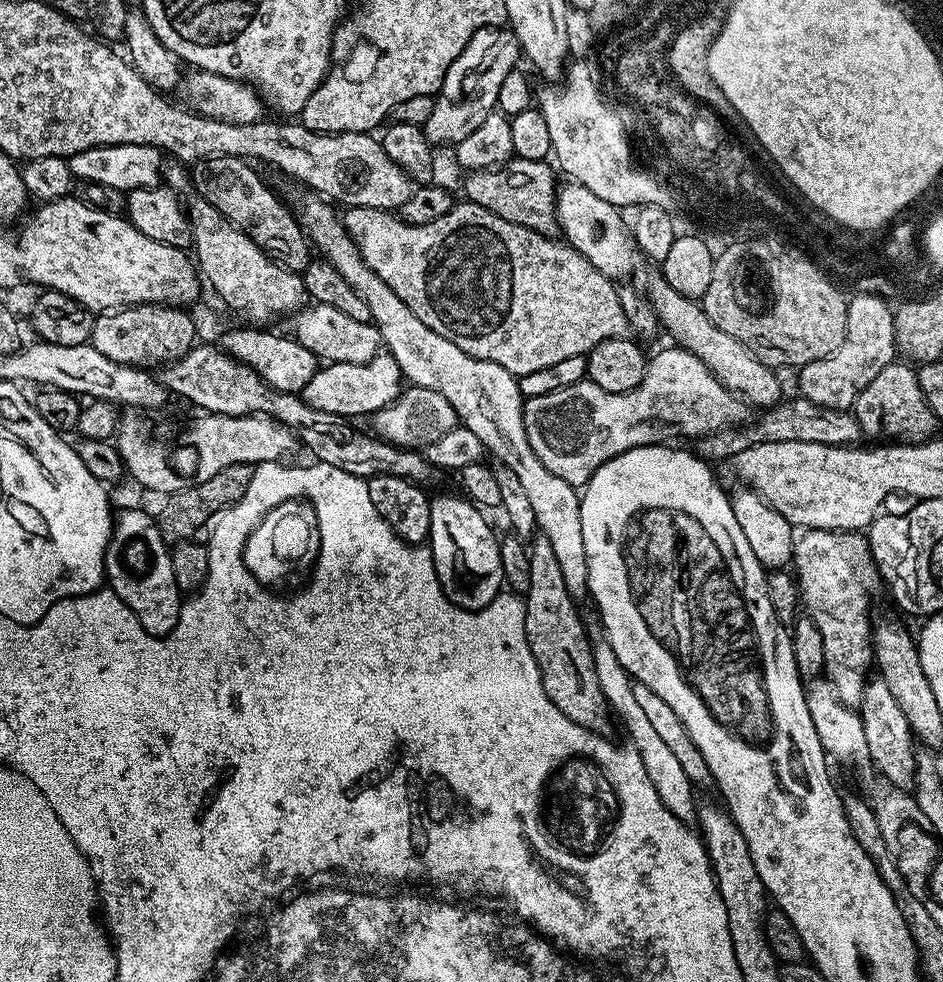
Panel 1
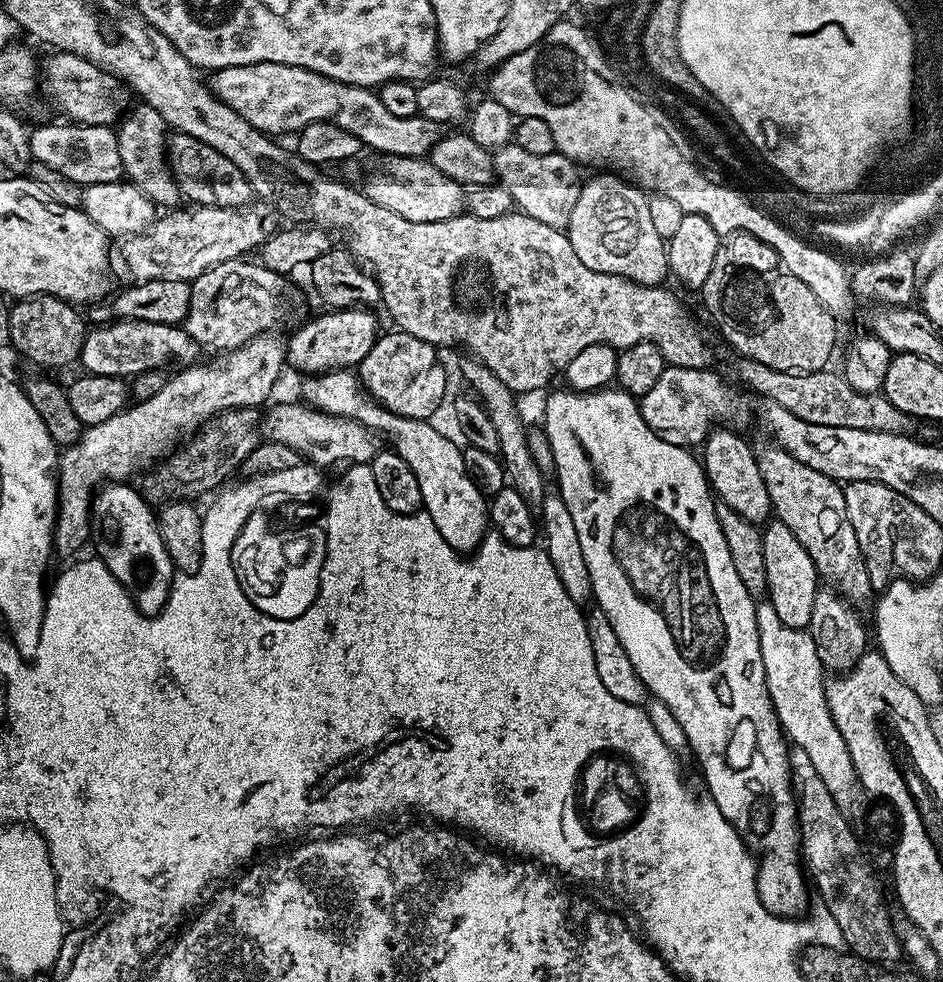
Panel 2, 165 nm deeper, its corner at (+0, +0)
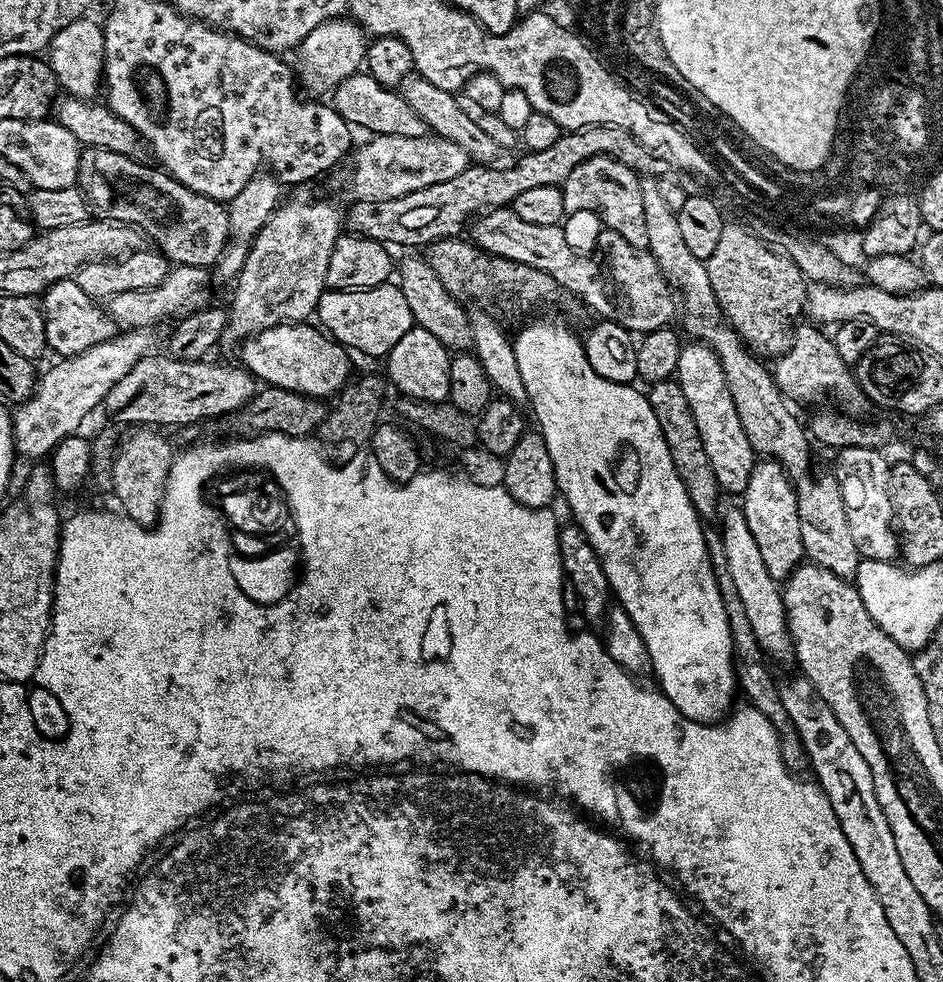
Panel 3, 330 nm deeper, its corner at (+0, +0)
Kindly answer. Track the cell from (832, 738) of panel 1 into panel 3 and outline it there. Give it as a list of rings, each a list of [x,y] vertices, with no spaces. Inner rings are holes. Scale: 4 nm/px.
[[[743,507],[726,508],[718,516],[718,525],[720,524],[718,533],[725,547],[735,589],[742,598],[743,609],[746,610],[750,626],[753,627],[754,638],[772,660],[774,658],[791,661],[794,649],[792,636],[788,632],[788,613],[784,610],[781,585],[774,578],[770,578],[770,570],[766,570],[766,562],[762,562],[758,542],[754,542],[754,534],[750,534],[750,526],[746,526]]]

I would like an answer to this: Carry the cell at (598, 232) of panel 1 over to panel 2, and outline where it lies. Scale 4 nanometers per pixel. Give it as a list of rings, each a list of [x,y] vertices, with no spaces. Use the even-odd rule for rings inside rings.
[[[515,142],[497,149],[492,157],[499,181],[511,194],[519,211],[551,228],[564,230],[569,227],[571,216],[580,201],[583,189],[582,180],[578,178],[580,170],[575,161],[557,152],[550,155],[527,153]]]

